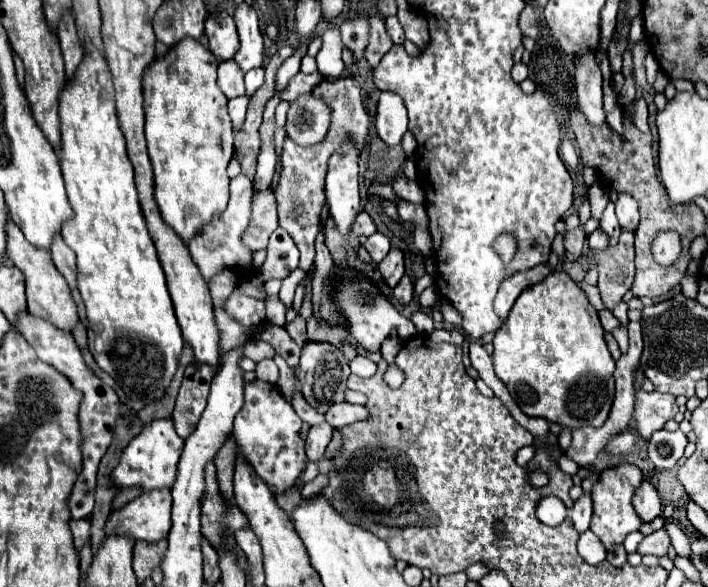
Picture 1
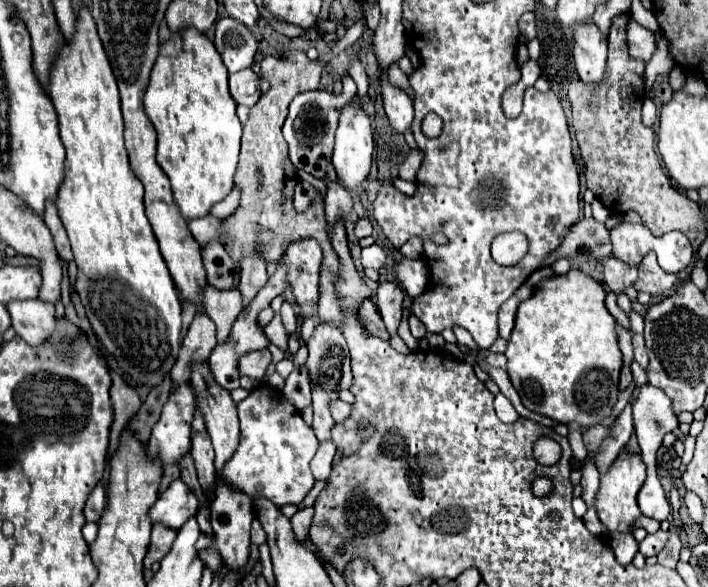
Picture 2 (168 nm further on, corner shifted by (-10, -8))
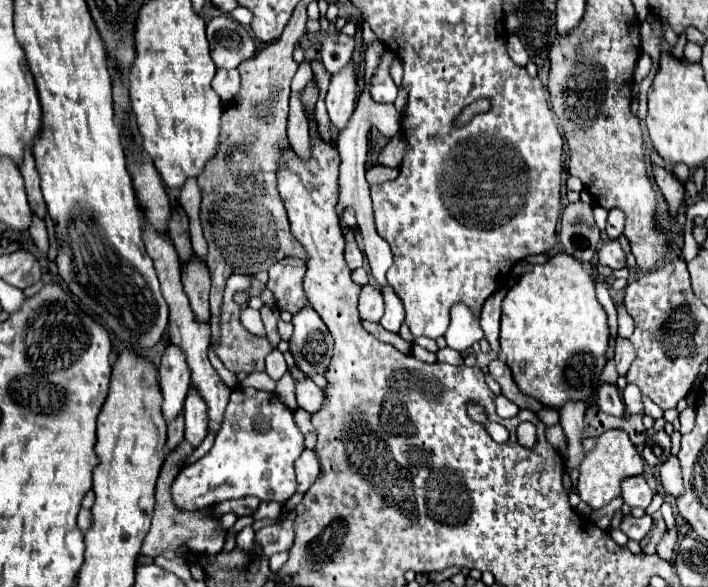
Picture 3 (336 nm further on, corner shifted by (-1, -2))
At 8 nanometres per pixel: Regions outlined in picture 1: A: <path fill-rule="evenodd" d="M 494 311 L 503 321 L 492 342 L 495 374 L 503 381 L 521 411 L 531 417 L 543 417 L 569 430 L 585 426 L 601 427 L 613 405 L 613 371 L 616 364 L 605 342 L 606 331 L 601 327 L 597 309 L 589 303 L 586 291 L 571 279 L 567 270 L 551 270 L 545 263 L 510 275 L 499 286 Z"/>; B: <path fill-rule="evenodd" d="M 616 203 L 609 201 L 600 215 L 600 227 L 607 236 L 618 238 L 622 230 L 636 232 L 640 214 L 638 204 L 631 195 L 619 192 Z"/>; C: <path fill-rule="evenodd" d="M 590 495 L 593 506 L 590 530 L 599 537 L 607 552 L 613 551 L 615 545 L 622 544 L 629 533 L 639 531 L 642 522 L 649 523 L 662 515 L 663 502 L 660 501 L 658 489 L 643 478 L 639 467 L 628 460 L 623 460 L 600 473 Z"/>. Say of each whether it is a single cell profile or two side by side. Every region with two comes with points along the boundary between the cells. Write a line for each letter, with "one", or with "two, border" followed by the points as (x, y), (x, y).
A: two, border (551, 270), (543, 278), (527, 286), (516, 297), (504, 321)
B: two, border (615, 203), (615, 216), (618, 225), (622, 229)
C: two, border (643, 478), (633, 492), (631, 499), (634, 511), (642, 521)

